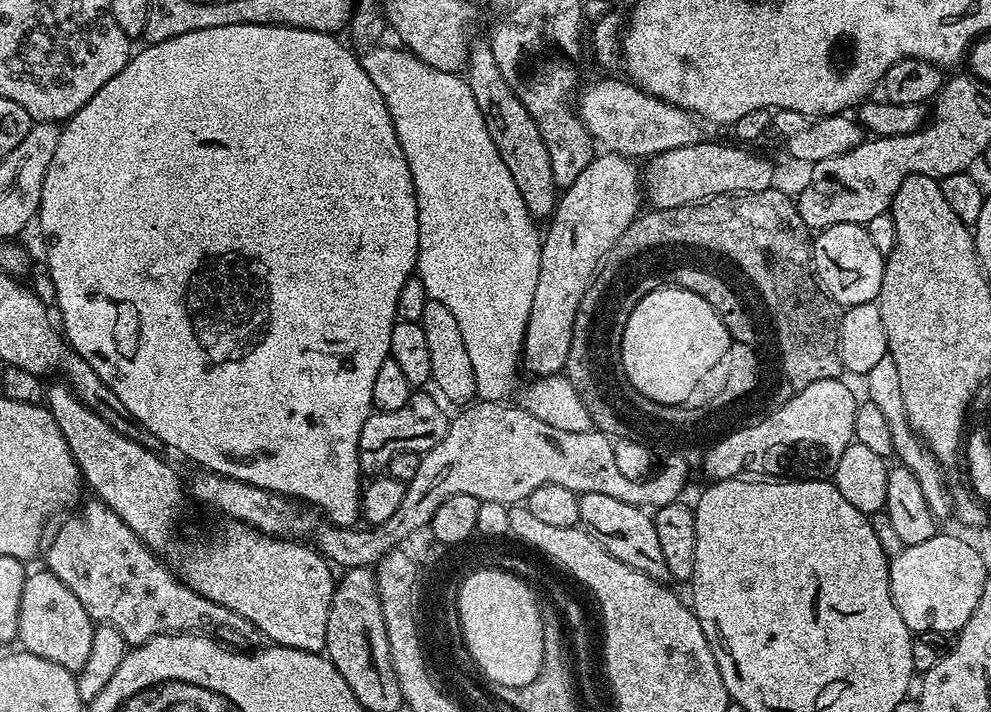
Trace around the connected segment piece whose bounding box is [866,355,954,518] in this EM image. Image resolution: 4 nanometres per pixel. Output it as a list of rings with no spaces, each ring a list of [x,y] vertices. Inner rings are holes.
[[[883,356],[875,366],[868,371],[866,377],[868,383],[868,392],[866,398],[878,406],[878,411],[886,417],[886,422],[890,422],[890,435],[894,442],[892,447],[892,456],[897,460],[899,467],[910,470],[914,478],[918,478],[918,486],[922,486],[922,494],[926,498],[926,506],[930,506],[932,515],[937,518],[943,516],[952,516],[954,512],[954,500],[950,495],[948,497],[948,488],[944,485],[944,476],[941,465],[935,456],[929,452],[924,441],[917,436],[916,431],[910,426],[906,418],[906,408],[902,406],[902,385],[898,383],[898,366],[894,366],[892,356]]]

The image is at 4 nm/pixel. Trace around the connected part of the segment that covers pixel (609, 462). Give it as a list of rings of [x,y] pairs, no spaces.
[[[480,400],[467,405],[457,416],[451,417],[446,438],[438,442],[428,452],[423,453],[418,466],[418,474],[404,489],[402,506],[398,506],[398,514],[388,518],[386,522],[377,524],[372,532],[363,532],[360,526],[341,526],[331,522],[323,522],[316,528],[314,547],[329,564],[340,570],[352,568],[369,568],[380,563],[380,559],[394,548],[400,546],[419,528],[427,529],[432,523],[434,514],[446,498],[454,498],[454,494],[470,494],[486,502],[502,502],[509,506],[527,501],[538,486],[566,486],[566,490],[583,494],[606,494],[609,498],[618,498],[618,502],[630,502],[645,510],[655,510],[667,504],[677,503],[688,484],[688,460],[679,451],[660,451],[646,444],[627,441],[626,438],[615,437],[597,430],[571,432],[558,430],[558,426],[550,426],[550,422],[542,422],[534,414],[530,414],[523,406],[511,408],[508,402],[499,400]]]

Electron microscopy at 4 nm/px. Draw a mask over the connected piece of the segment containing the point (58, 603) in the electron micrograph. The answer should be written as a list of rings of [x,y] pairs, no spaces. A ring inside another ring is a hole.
[[[47,570],[32,572],[22,590],[22,606],[18,614],[18,644],[38,658],[46,658],[73,674],[86,666],[90,644],[94,642],[94,621],[86,614],[82,602]]]

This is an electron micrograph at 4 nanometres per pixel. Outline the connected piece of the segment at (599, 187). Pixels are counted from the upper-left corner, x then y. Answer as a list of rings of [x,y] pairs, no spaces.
[[[605,151],[593,155],[590,166],[574,178],[569,188],[559,193],[556,210],[547,221],[548,232],[543,233],[540,242],[540,265],[538,266],[538,286],[534,286],[534,302],[530,302],[530,318],[524,335],[523,367],[528,367],[533,377],[555,376],[563,373],[564,363],[570,353],[570,342],[574,333],[573,314],[576,312],[576,300],[582,299],[584,283],[590,282],[592,264],[600,260],[600,252],[616,240],[616,232],[625,232],[631,226],[642,204],[642,172],[635,159],[619,156],[616,152]]]

